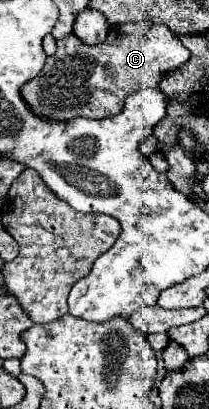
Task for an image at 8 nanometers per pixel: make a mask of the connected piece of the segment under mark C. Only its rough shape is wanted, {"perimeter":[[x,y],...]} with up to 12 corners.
{"perimeter":[[153,22],[57,42],[21,88],[53,122],[111,118],[189,52]]}

